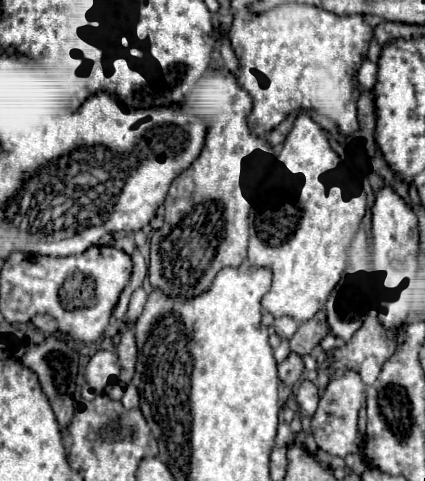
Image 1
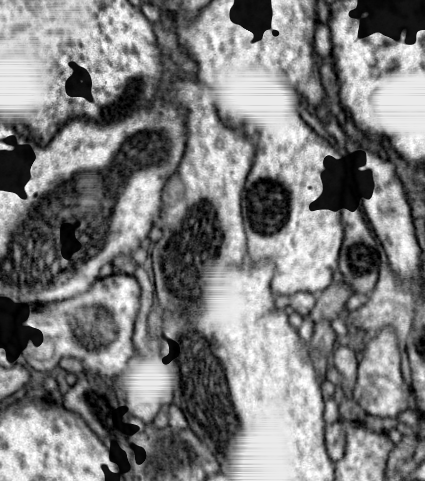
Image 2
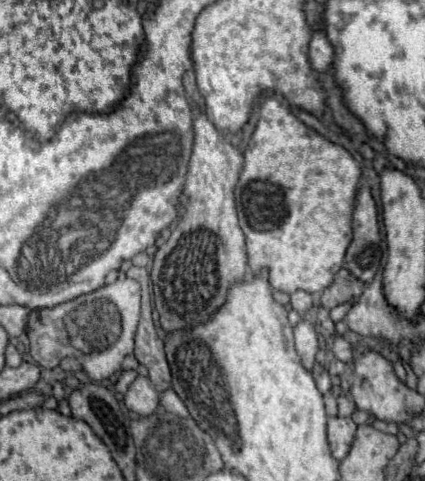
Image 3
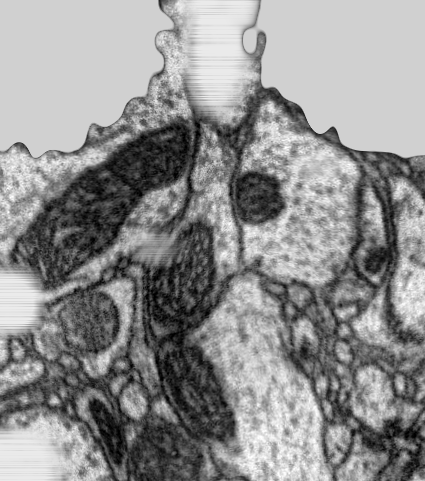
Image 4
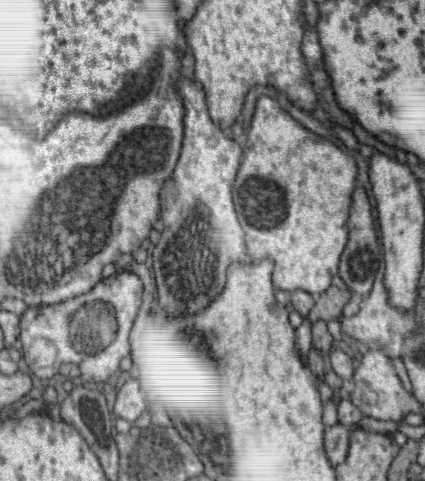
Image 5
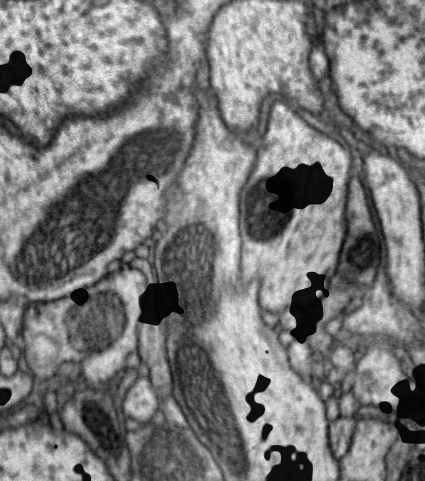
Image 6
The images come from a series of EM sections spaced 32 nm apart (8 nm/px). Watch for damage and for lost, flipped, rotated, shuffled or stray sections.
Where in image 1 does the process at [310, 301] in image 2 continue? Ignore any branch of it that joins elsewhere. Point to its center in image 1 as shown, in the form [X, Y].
[285, 327]

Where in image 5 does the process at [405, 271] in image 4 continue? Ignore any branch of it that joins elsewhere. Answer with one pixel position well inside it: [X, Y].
[401, 209]

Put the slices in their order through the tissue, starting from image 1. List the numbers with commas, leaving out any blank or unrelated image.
1, 2, 5, 6, 3, 4

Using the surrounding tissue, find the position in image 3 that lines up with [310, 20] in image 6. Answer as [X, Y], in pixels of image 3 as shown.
[311, 6]

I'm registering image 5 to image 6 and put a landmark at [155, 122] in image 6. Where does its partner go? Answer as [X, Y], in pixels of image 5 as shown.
[150, 118]

